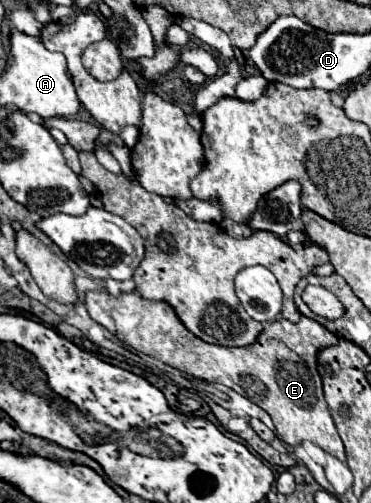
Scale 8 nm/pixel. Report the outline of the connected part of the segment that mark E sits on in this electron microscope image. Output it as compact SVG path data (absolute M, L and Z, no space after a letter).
M89 292L85 304L95 322L105 326L111 334L137 352L153 356L195 378L225 384L261 406L273 418L277 438L281 442L297 446L309 440L345 462L345 446L323 398L323 386L315 358L317 350L337 344L339 338L319 322L307 316L301 316L299 322L279 318L267 324L253 344L243 348L225 348L207 344L193 336L167 302L151 302L137 292L121 294L117 298L107 292Z

